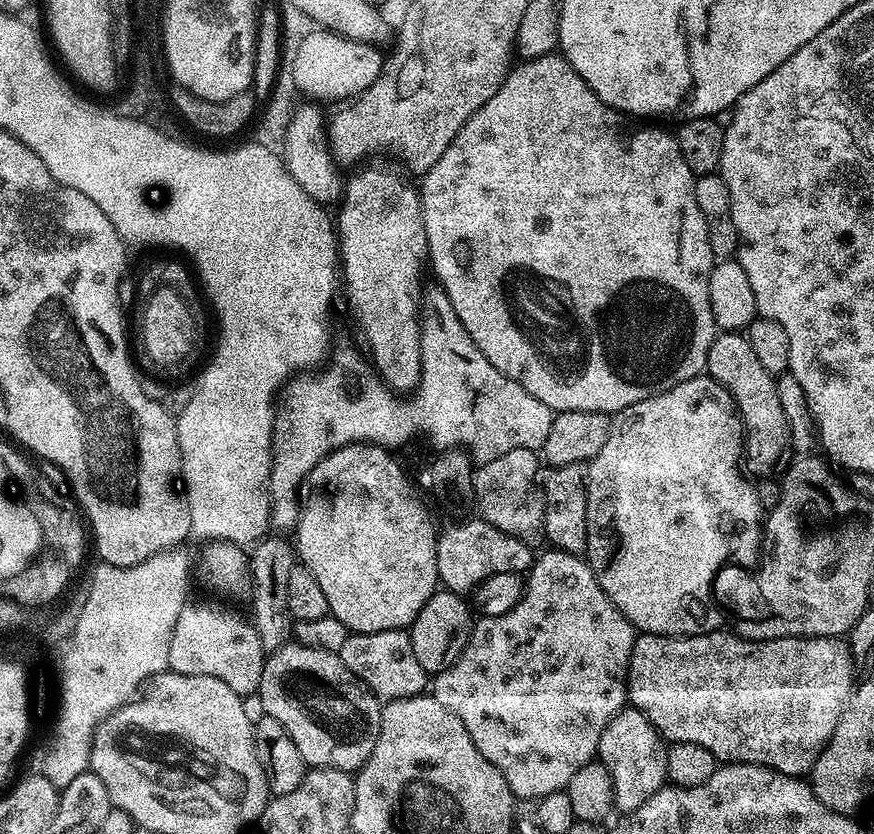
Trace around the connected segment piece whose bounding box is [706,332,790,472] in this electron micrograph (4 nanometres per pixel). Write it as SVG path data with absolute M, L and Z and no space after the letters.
M720 332L717 334L710 346L706 372L707 375L714 377L734 398L736 410L740 413L740 420L744 423L744 456L747 467L749 464L756 472L772 472L776 467L779 469L781 467L780 459L783 458L784 451L787 453L790 448L786 414L783 412L782 402L778 398L777 377L771 376L763 368L762 362L758 362L758 357L755 356L747 335L744 332Z

